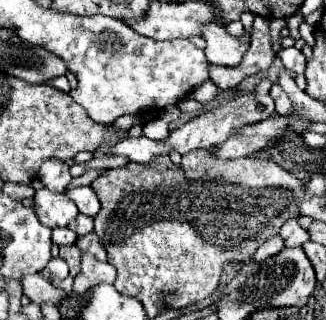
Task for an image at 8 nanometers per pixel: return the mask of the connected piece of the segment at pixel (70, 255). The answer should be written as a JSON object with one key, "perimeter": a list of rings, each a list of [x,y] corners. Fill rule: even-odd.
{"perimeter":[[[76,244],[60,246],[59,256],[68,264],[70,275],[75,277],[80,272],[81,251]]]}

